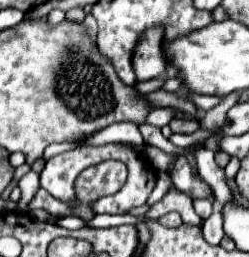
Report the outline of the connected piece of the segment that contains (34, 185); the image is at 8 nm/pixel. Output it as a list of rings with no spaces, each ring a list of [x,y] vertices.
[[[29,171],[27,175],[23,175],[23,177],[21,177],[19,187],[21,187],[23,195],[21,195],[21,201],[17,203],[17,211],[27,213],[27,203],[29,203],[29,199],[37,193],[37,189],[39,189],[39,175],[37,175],[37,173],[33,173],[33,171]]]

